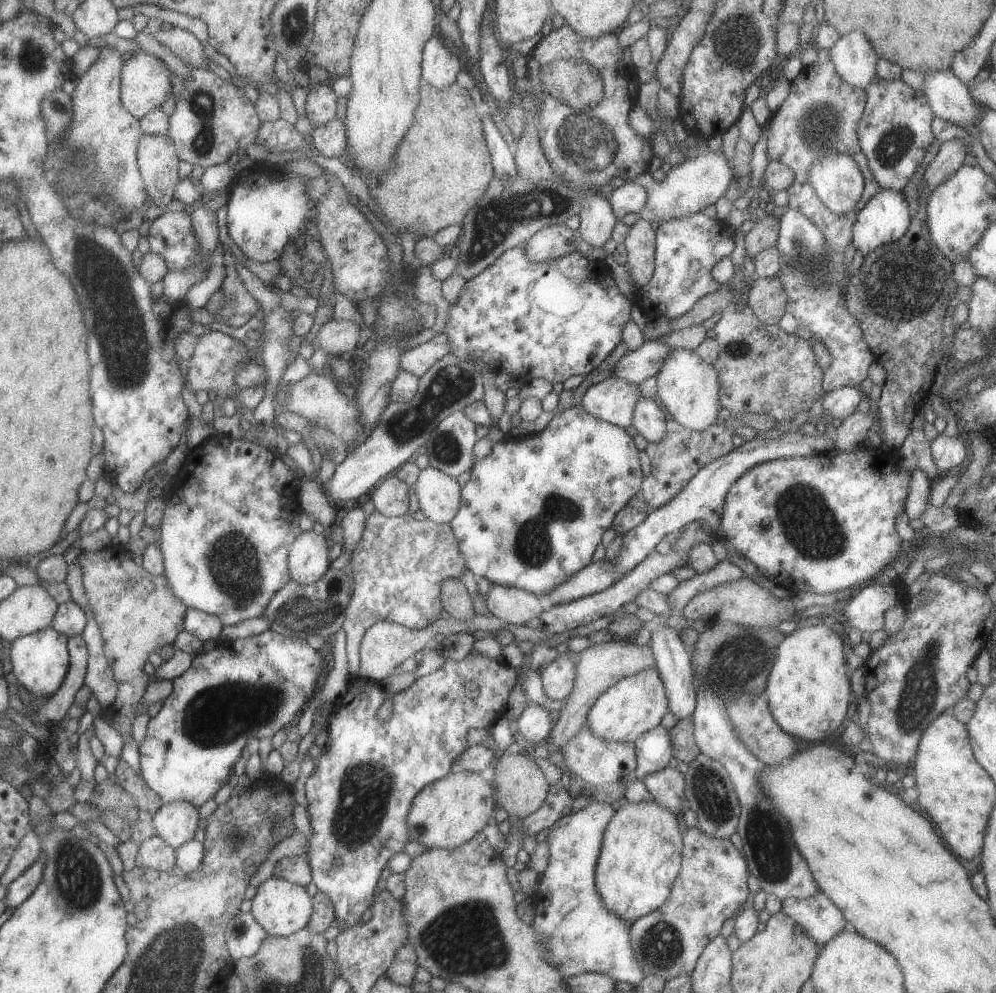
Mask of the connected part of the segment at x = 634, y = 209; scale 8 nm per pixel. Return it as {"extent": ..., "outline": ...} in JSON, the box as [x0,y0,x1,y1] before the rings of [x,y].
{"extent":[606,181,647,220],"outline":[[[626,181],[617,189],[607,190],[606,197],[616,220],[629,213],[643,214],[647,204],[645,188],[632,181]]]}

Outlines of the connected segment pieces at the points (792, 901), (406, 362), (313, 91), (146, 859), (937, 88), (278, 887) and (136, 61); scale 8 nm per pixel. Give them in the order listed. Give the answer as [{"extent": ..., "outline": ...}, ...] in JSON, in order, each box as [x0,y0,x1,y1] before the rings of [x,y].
[{"extent":[780,891,849,946],"outline":[[[821,891],[809,898],[783,898],[780,912],[793,918],[817,946],[829,942],[829,938],[833,938],[837,932],[849,928],[841,910]]]},{"extent":[399,329,452,378],"outline":[[[436,329],[436,333],[427,342],[419,344],[411,350],[405,350],[399,358],[399,367],[418,378],[421,377],[429,368],[452,352],[451,346],[445,337],[445,334],[442,334]]]},{"extent":[305,82,337,127],"outline":[[[315,82],[307,88],[305,117],[314,127],[325,125],[331,118],[336,118],[335,108],[337,96],[331,89],[331,83]]]},{"extent":[134,835,175,871],"outline":[[[157,835],[147,838],[139,844],[134,864],[149,870],[167,871],[175,866],[175,852]]]},{"extent":[922,70,977,129],"outline":[[[927,70],[923,76],[922,96],[934,117],[965,129],[977,120],[977,106],[969,95],[969,86],[948,70]]]},{"extent":[251,876,313,937],"outline":[[[271,876],[259,884],[257,892],[251,902],[251,915],[257,923],[271,937],[287,937],[306,927],[313,909],[312,898],[309,898],[306,889],[297,884],[291,884],[283,878]]]},{"extent":[120,50,172,120],"outline":[[[138,50],[121,64],[120,102],[127,113],[139,120],[153,108],[160,108],[165,98],[172,93],[169,68],[157,56]]]}]

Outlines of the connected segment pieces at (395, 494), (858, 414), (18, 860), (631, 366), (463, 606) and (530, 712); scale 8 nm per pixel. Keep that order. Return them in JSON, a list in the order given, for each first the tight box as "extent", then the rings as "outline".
[{"extent":[369,474,409,518],"outline":[[[389,474],[370,492],[369,500],[377,513],[389,518],[408,513],[409,487],[394,474]]]},{"extent":[834,410,873,451],"outline":[[[855,410],[853,414],[841,421],[835,432],[834,441],[836,450],[849,451],[863,445],[867,432],[869,432],[873,420],[869,412]]]},{"extent":[2,828,41,886],"outline":[[[29,828],[28,834],[25,834],[24,839],[19,843],[19,848],[13,854],[9,869],[2,879],[2,885],[12,886],[13,882],[25,873],[25,870],[28,870],[29,866],[32,866],[41,855],[39,836]]]},{"extent":[611,339,671,385],"outline":[[[657,339],[644,341],[635,350],[627,351],[617,362],[617,366],[613,366],[611,378],[619,378],[629,384],[639,385],[643,380],[657,375],[661,362],[669,354],[669,350],[671,348],[667,344]]]},{"extent":[440,578,473,620],"outline":[[[445,578],[440,587],[441,606],[456,620],[473,618],[472,599],[459,579]]]},{"extent":[516,704,554,743],"outline":[[[527,704],[523,708],[523,712],[516,721],[522,740],[535,743],[550,737],[554,722],[549,718],[548,711],[549,709],[541,708],[537,704]]]}]

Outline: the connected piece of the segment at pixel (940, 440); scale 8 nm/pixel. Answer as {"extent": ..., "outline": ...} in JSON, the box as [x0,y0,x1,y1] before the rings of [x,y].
{"extent":[930,432,965,475],"outline":[[[962,432],[951,438],[938,434],[930,442],[931,457],[939,475],[947,473],[951,468],[963,462],[965,458],[964,437]]]}

